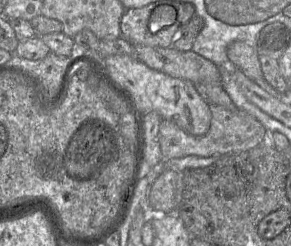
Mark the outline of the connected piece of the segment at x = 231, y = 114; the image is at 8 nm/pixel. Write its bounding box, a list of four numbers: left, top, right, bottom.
[159,105,269,160]

